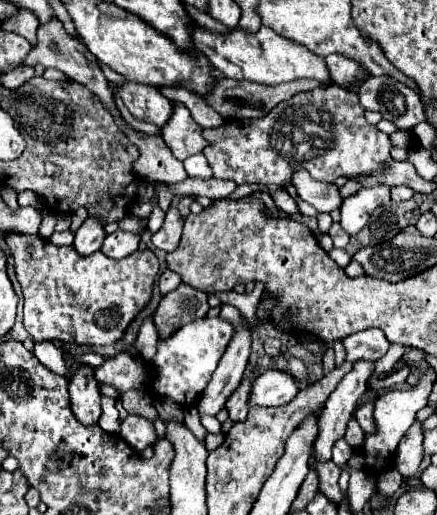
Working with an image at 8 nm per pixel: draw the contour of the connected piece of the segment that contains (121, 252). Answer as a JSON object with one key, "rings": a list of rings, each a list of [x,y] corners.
{"rings":[[[116,230],[112,234],[106,236],[104,240],[104,246],[102,246],[102,252],[110,258],[126,258],[130,256],[132,252],[136,252],[140,246],[140,236],[138,234],[130,234],[130,232],[124,232],[124,230]]]}

